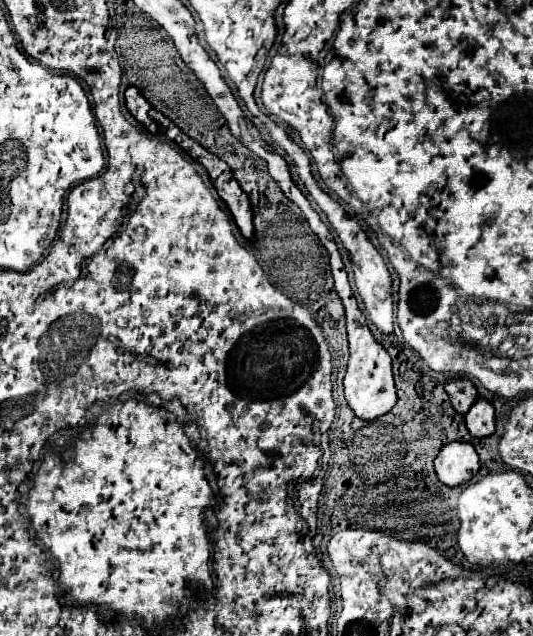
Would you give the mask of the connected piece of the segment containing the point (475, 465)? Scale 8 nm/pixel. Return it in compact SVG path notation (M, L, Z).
M449 442L435 458L435 472L445 486L461 486L479 474L479 456L469 442Z

